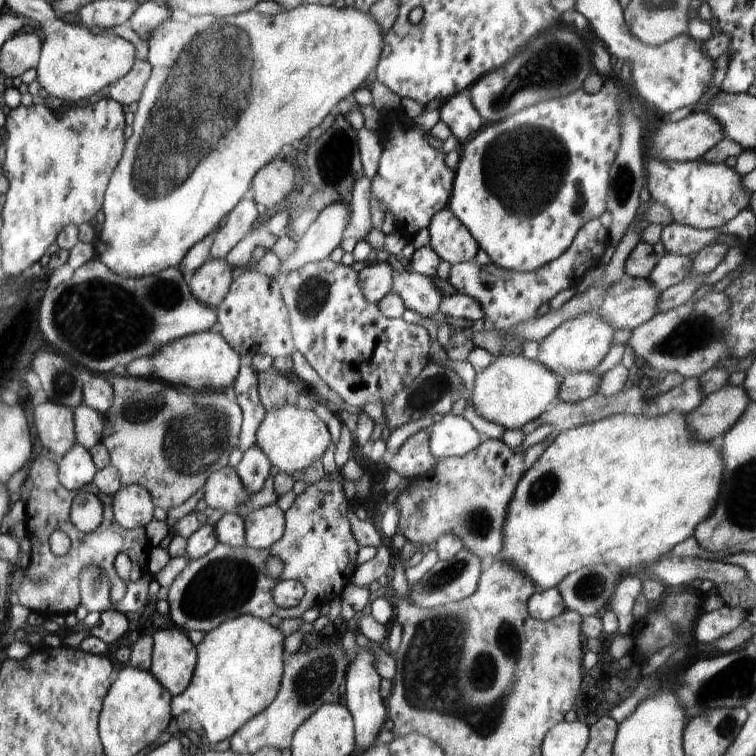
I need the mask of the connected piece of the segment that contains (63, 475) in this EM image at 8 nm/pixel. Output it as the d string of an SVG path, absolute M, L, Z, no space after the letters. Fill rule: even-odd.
M77 443L64 454L57 469L60 486L68 491L83 490L98 472L89 452Z

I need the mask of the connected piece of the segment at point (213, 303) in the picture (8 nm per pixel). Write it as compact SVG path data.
M225 259L207 260L191 280L191 291L201 303L216 309L233 284L230 265Z

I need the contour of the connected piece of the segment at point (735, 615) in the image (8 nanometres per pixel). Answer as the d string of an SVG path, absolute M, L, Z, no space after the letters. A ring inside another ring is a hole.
M724 604L719 610L704 611L700 618L696 619L696 624L693 626L693 636L697 641L710 644L720 636L732 632L744 620L746 620L744 610Z

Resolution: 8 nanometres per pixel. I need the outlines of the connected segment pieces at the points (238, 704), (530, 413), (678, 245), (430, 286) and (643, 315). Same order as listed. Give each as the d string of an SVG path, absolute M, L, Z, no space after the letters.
M242 615L204 633L198 644L198 664L189 688L176 696L178 713L186 713L188 724L183 726L182 738L195 731L205 746L230 738L251 718L266 710L278 692L285 668L284 636L266 619Z
M508 353L502 357L497 357L488 368L475 376L473 390L466 393L465 399L473 404L476 414L479 414L488 422L493 422L505 429L520 429L527 422L546 412L547 406L552 401L557 401L559 384L560 380L553 371L549 371L548 367L545 367L543 363L539 363L537 359L527 359L522 354Z
M673 221L663 227L661 241L667 254L688 257L715 242L719 233L720 230L695 229Z
M393 270L392 291L403 299L404 306L422 316L432 316L439 310L441 292L430 277L414 271Z
M624 273L624 276L607 290L604 302L599 308L599 316L610 323L614 330L632 332L655 316L659 294L647 278L631 277Z

